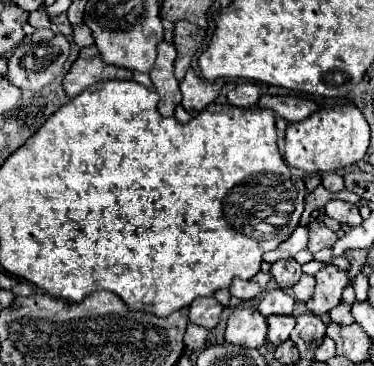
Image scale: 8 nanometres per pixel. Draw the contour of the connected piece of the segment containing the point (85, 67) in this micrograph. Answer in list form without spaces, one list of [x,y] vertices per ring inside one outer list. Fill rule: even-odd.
[[[86,46],[80,50],[78,60],[72,64],[70,72],[64,76],[64,88],[68,98],[74,98],[88,86],[102,80],[132,80],[132,72],[102,62],[98,48]]]

